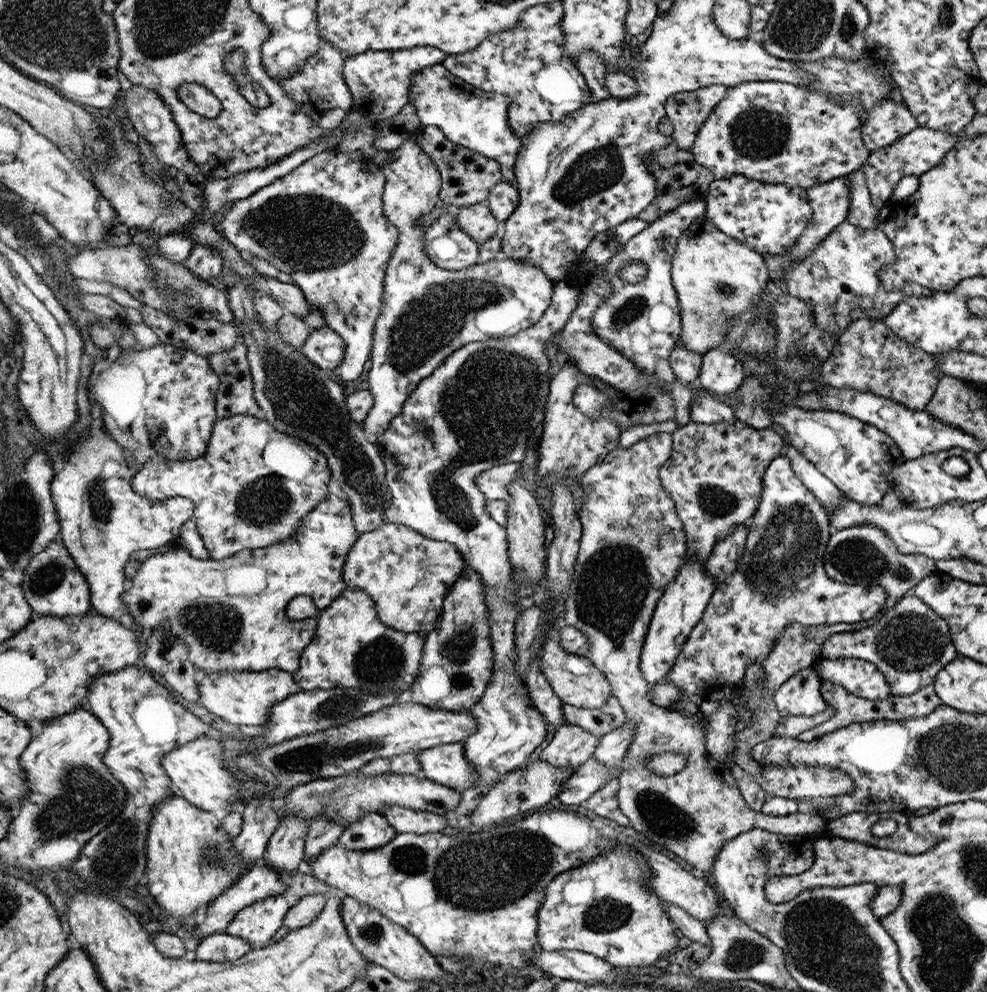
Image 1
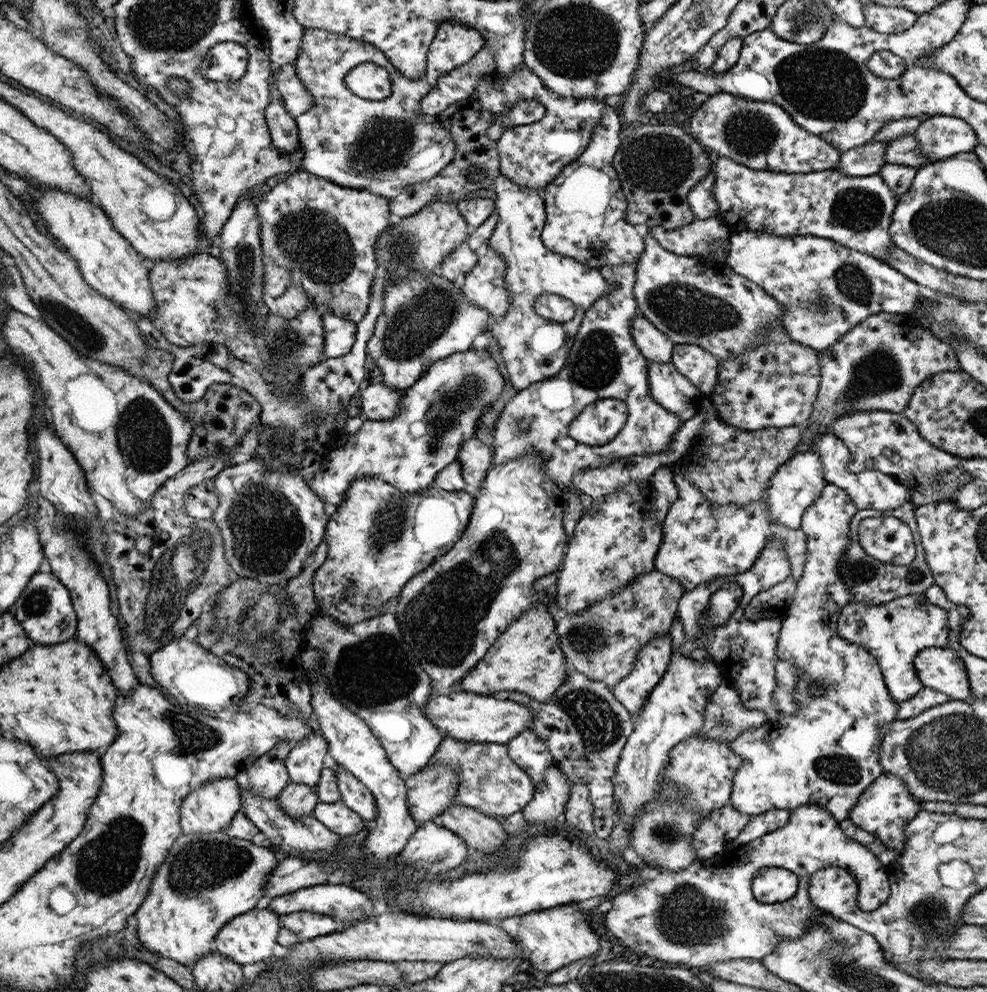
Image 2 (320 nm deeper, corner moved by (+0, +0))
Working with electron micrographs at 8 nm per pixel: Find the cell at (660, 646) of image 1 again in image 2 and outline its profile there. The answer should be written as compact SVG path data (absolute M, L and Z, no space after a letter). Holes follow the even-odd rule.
M666 633L662 638L655 638L650 645L640 651L638 661L628 677L614 686L616 700L638 717L647 703L651 691L663 680L671 666L674 647L673 638Z

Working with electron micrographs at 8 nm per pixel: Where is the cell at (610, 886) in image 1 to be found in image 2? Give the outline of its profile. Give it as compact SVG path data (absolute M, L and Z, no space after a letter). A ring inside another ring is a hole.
M569 902L546 911L521 916L516 936L523 947L523 952L526 953L526 958L530 959L532 968L542 970L546 975L552 974L570 965L571 962L586 957L593 958L600 950L599 940L602 938L592 928L588 914L580 911L580 908L574 908L574 904L578 902Z

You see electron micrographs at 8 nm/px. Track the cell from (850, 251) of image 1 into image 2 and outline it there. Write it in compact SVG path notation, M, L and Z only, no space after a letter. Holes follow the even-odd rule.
M743 228L740 232L732 232L729 237L732 244L731 256L728 257L726 263L736 274L744 275L744 278L751 279L752 282L759 284L770 295L774 295L782 305L787 308L787 316L784 317L783 327L796 342L803 343L804 346L809 346L818 352L830 348L835 342L838 342L851 328L863 322L868 316L874 314L891 313L902 314L914 312L916 297L920 288L920 284L912 279L904 276L899 270L892 268L884 260L870 257L865 253L860 253L856 250L850 250L847 247L840 246L834 240L828 238L817 238L807 235L800 236L776 236L770 233L762 233L751 231Z

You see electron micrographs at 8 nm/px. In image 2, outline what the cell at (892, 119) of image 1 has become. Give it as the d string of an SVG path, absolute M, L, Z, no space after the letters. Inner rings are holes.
M910 135L887 142L885 147L885 162L919 169L930 163L931 160L927 160L923 155L919 142L913 135Z

